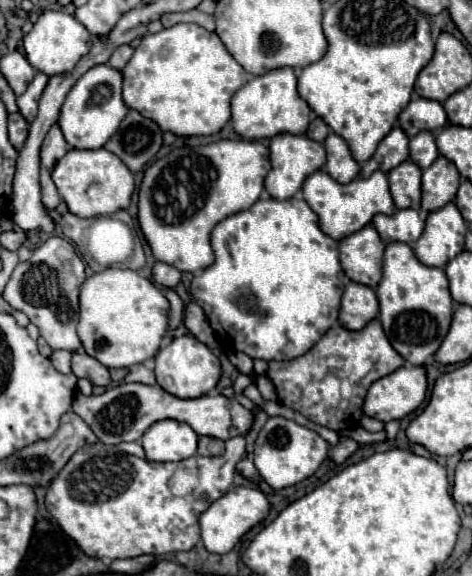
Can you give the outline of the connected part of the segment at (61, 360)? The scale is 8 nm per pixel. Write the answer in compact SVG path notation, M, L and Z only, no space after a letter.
M55 350L51 354L51 362L53 362L53 366L59 372L63 372L63 374L69 374L71 372L71 354L67 350Z

